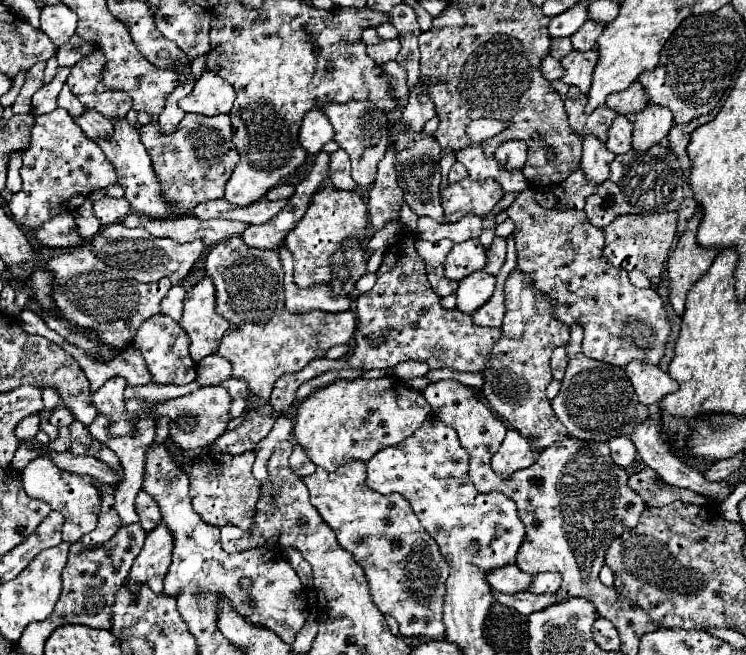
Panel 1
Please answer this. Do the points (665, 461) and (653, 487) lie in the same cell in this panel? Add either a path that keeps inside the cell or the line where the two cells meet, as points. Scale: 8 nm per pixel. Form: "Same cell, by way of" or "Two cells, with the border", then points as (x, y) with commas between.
Two cells, with the border (647, 466), (653, 469), (664, 483), (674, 487), (690, 489), (690, 491), (702, 495), (702, 497), (710, 498), (713, 504)

